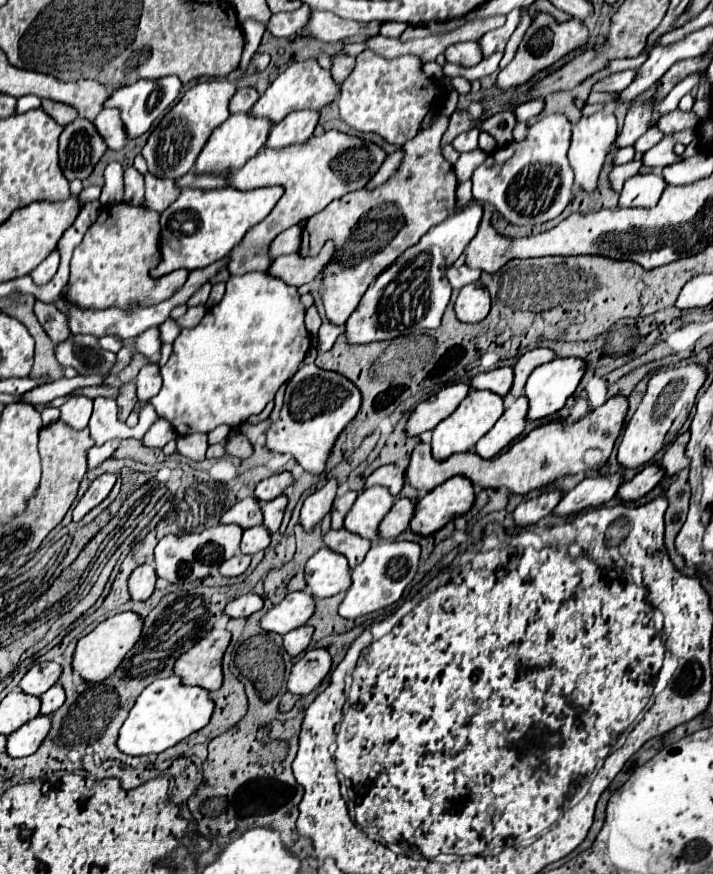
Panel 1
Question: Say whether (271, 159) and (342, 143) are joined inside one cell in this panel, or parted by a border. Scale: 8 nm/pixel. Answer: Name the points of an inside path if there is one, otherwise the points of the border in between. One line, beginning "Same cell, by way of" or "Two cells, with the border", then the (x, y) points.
Same cell, by way of (309, 156)

